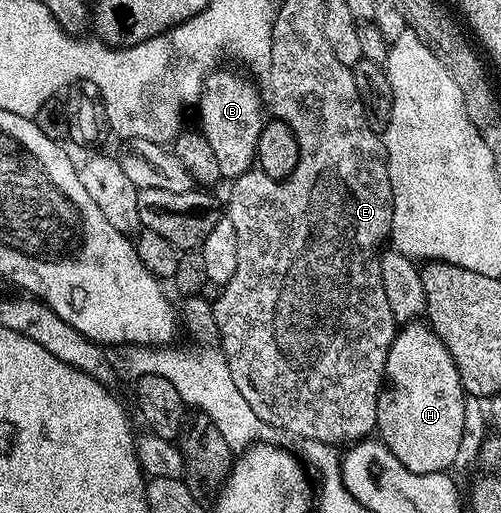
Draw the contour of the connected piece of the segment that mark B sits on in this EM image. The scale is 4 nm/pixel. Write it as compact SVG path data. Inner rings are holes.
M215 71L206 78L202 96L198 99L196 112L200 131L212 143L216 151L216 163L220 163L223 178L236 178L255 164L256 143L264 124L262 105L258 93L250 81L238 73Z

